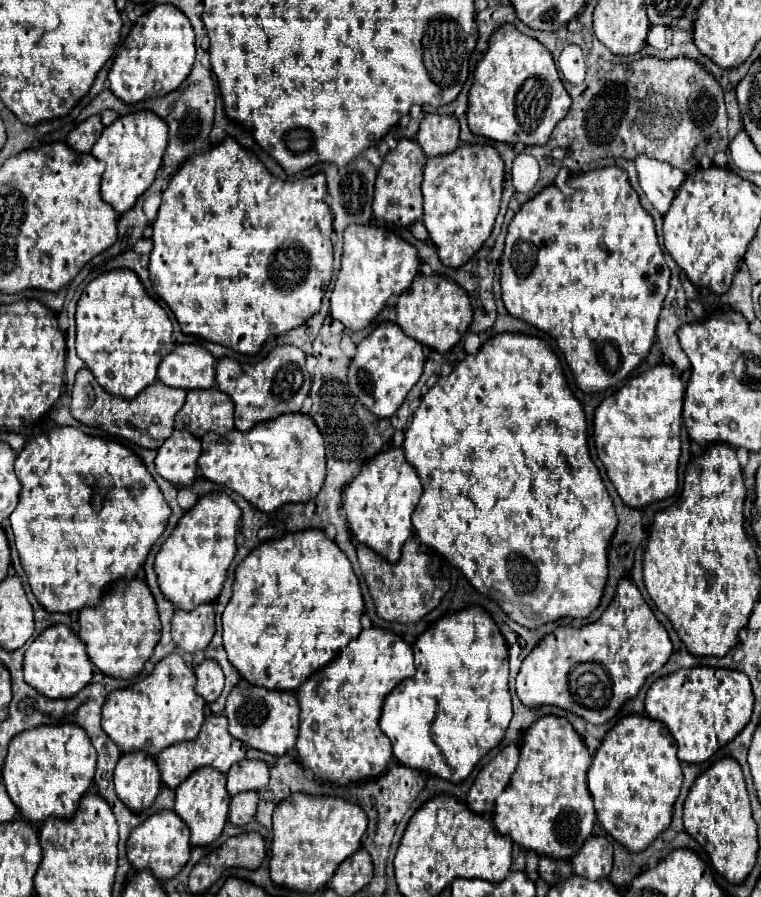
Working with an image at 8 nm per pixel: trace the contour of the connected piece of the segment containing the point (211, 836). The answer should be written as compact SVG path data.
M201 767L193 771L175 791L175 813L189 825L191 831L191 845L205 847L211 845L223 831L229 815L229 793L225 789L225 775L211 769Z

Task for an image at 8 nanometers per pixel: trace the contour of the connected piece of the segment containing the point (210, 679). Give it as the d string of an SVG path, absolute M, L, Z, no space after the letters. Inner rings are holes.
M205 659L197 669L195 669L195 675L197 675L197 693L207 701L207 703L213 703L217 701L217 697L221 695L223 691L223 683L225 683L225 677L223 677L223 671L219 667L217 661L213 659Z

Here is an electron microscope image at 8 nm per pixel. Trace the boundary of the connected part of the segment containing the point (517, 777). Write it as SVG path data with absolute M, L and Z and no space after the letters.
M553 715L541 717L537 723L533 723L525 731L517 771L513 773L507 789L495 801L495 817L493 817L495 829L503 835L509 835L513 843L521 845L527 851L533 851L537 855L551 857L557 861L563 861L563 859L569 861L591 837L593 825L595 825L593 799L587 787L589 767L591 767L591 755L583 739L571 727L571 723L565 717L553 717Z

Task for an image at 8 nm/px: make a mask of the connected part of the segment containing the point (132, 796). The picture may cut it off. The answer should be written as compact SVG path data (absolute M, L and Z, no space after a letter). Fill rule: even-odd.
M133 751L121 755L115 777L113 777L117 797L135 813L153 805L161 791L161 777L155 759L143 751Z

